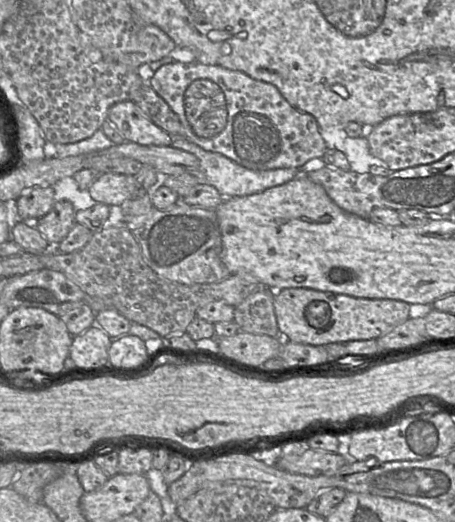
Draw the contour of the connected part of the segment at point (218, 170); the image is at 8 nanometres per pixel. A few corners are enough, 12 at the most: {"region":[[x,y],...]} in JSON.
{"region":[[183,136],[172,147],[195,155],[196,174],[224,198],[282,185],[302,168],[247,169]]}

